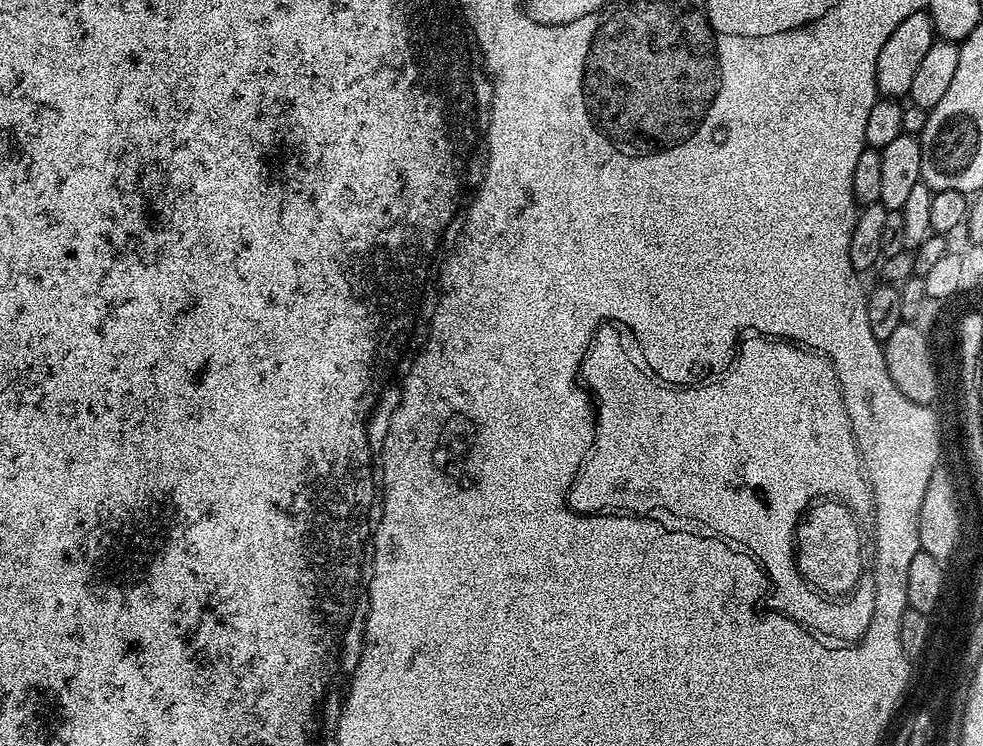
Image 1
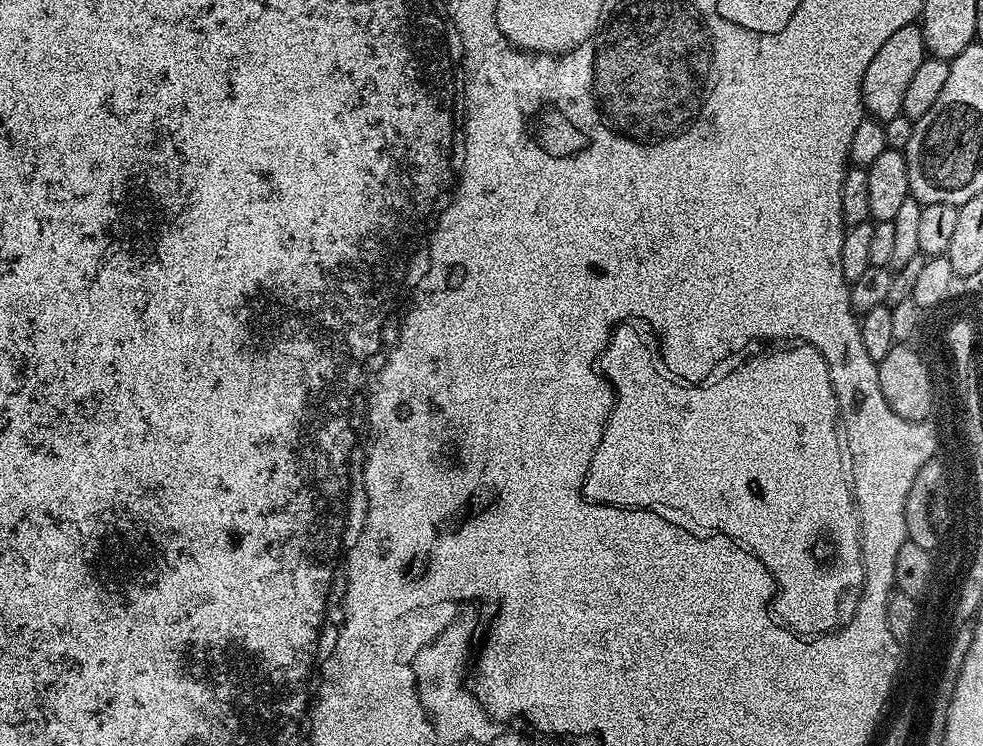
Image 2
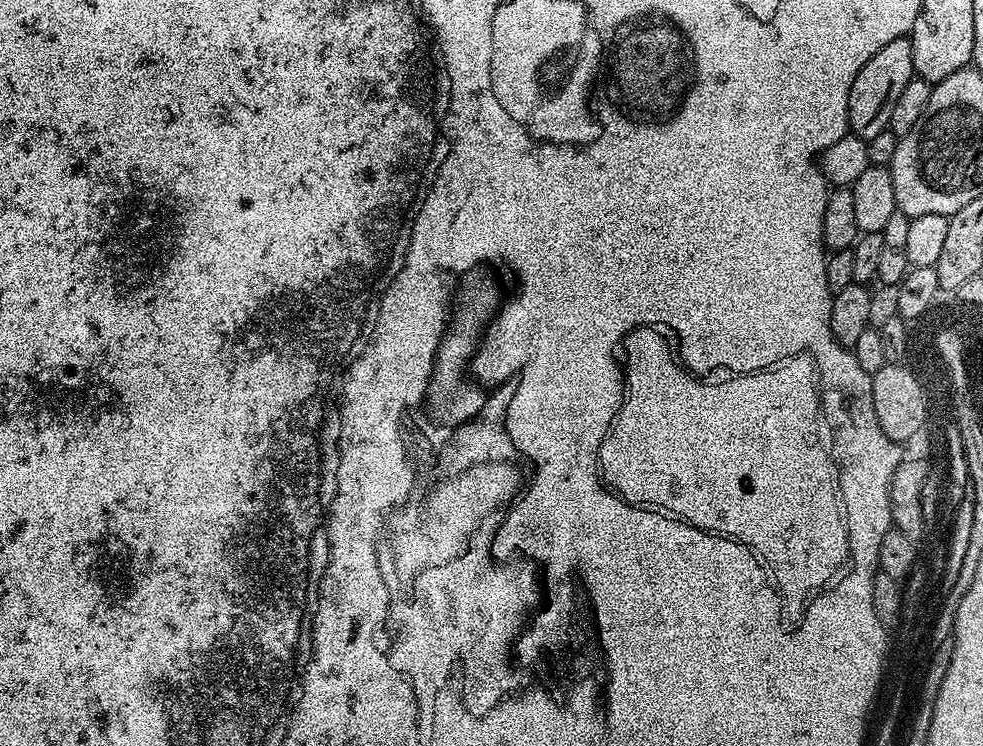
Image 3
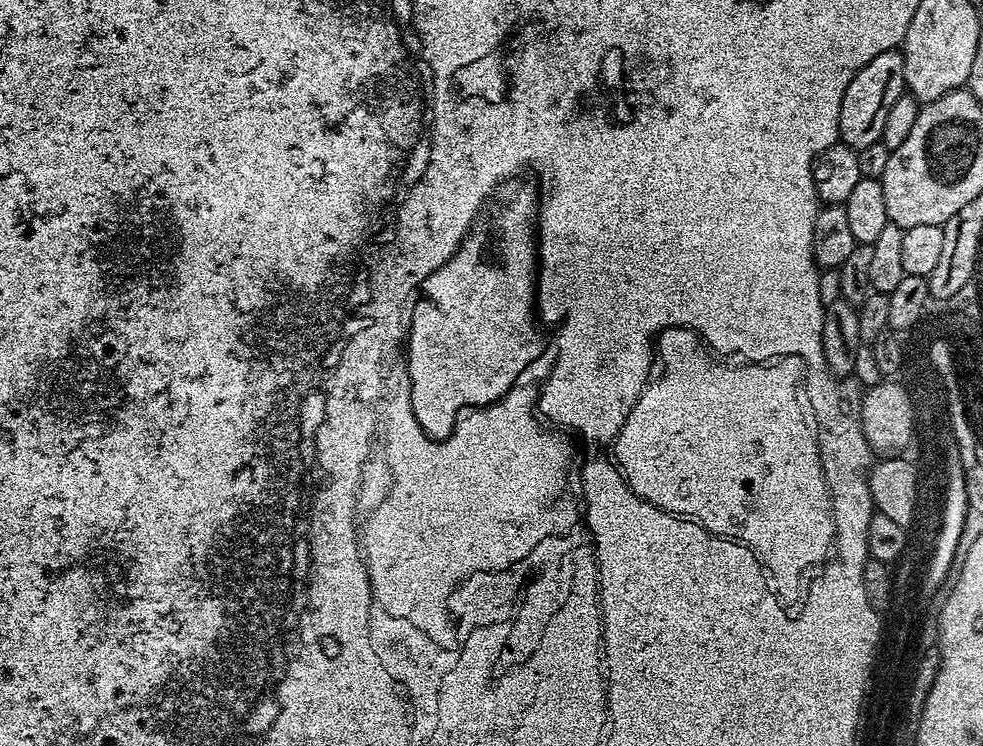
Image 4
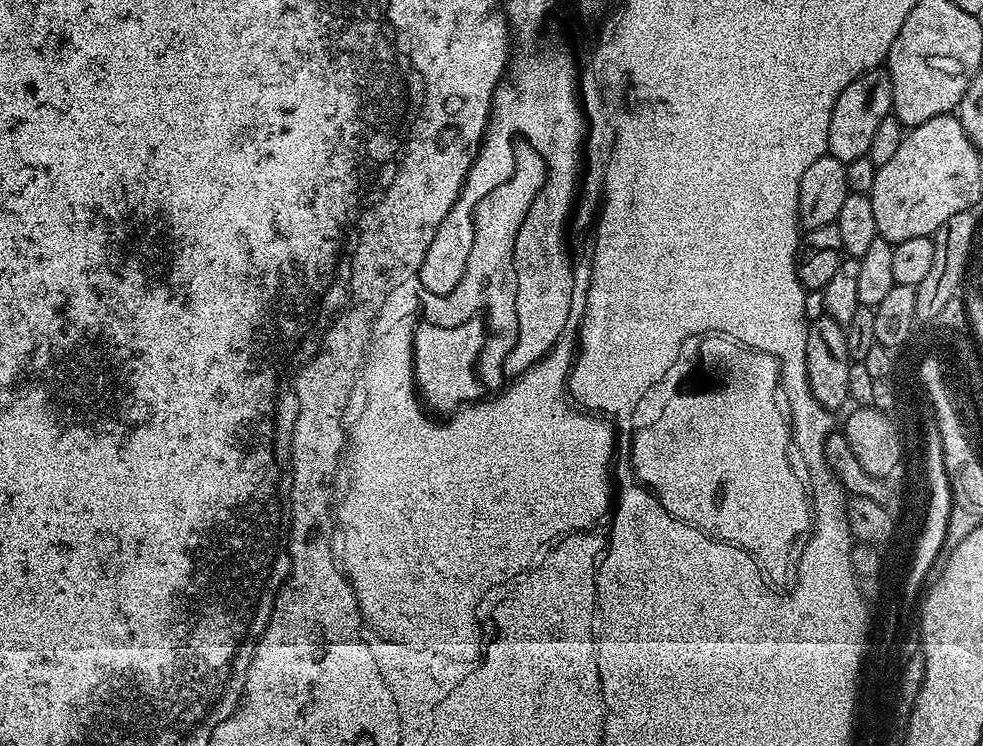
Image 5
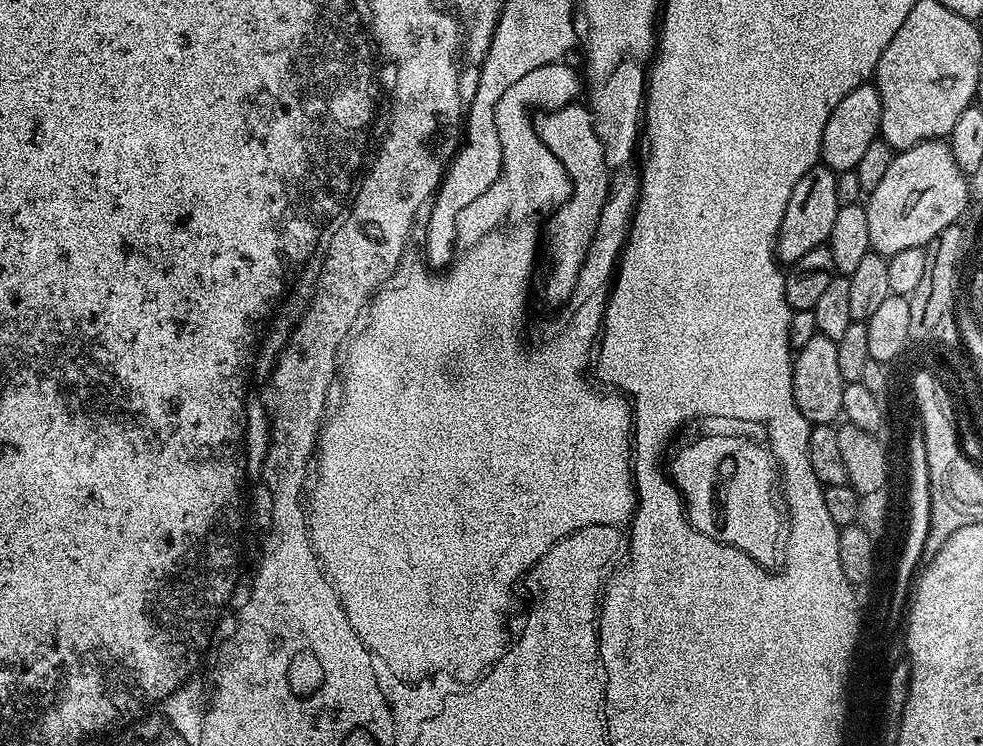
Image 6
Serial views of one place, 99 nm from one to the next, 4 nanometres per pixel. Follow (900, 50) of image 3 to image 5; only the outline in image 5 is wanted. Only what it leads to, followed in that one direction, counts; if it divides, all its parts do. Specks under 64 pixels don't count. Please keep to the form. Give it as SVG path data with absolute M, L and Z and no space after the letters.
M880 66L869 68L834 102L834 110L830 114L830 134L828 135L828 152L838 158L845 165L854 162L855 159L867 157L870 150L870 142L874 142L874 133L878 126L882 126L884 119L892 110L892 83L890 74Z

